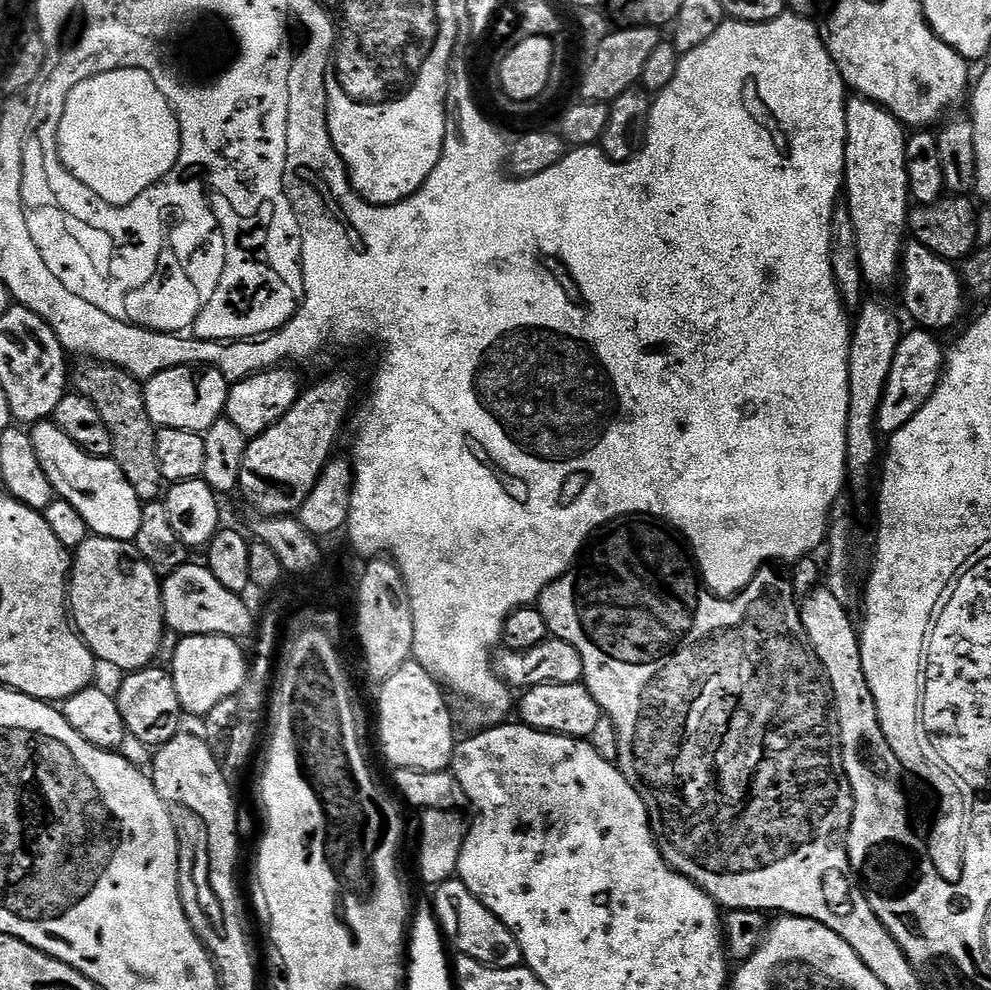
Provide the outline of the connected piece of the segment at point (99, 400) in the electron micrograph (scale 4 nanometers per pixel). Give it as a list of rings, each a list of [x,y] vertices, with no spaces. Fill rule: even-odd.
[[[84,362],[80,369],[73,371],[70,384],[75,395],[84,396],[102,414],[102,422],[106,422],[106,430],[110,430],[112,439],[111,459],[116,461],[126,482],[130,482],[134,494],[142,502],[161,499],[166,482],[162,478],[162,470],[158,470],[158,450],[156,449],[156,425],[146,410],[144,389],[141,381],[132,376],[118,364],[103,362]]]

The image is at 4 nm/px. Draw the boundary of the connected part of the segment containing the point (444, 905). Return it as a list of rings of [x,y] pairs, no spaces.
[[[458,878],[447,880],[439,885],[436,892],[436,909],[434,915],[440,925],[441,933],[447,943],[457,949],[459,955],[474,958],[480,964],[489,964],[491,968],[518,968],[521,967],[524,955],[510,930]]]

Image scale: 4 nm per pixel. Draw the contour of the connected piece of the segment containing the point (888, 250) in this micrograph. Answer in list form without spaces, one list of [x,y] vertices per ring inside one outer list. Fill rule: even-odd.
[[[853,95],[846,106],[846,138],[848,141],[844,155],[842,188],[846,193],[850,218],[854,222],[854,234],[858,234],[858,262],[862,262],[864,282],[869,289],[888,288],[892,283],[895,285],[898,280],[910,211],[906,128],[898,118],[894,118],[894,114],[890,114],[882,105],[866,99],[865,96]]]

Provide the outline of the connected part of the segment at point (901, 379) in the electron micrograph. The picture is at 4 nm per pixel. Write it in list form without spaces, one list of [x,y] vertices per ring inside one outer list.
[[[905,331],[901,335],[898,350],[894,354],[894,366],[890,366],[890,378],[876,411],[876,430],[880,434],[891,434],[906,426],[906,422],[910,422],[910,418],[914,418],[914,414],[926,406],[944,374],[946,348],[936,341],[939,339],[931,331],[912,331],[916,332]]]

